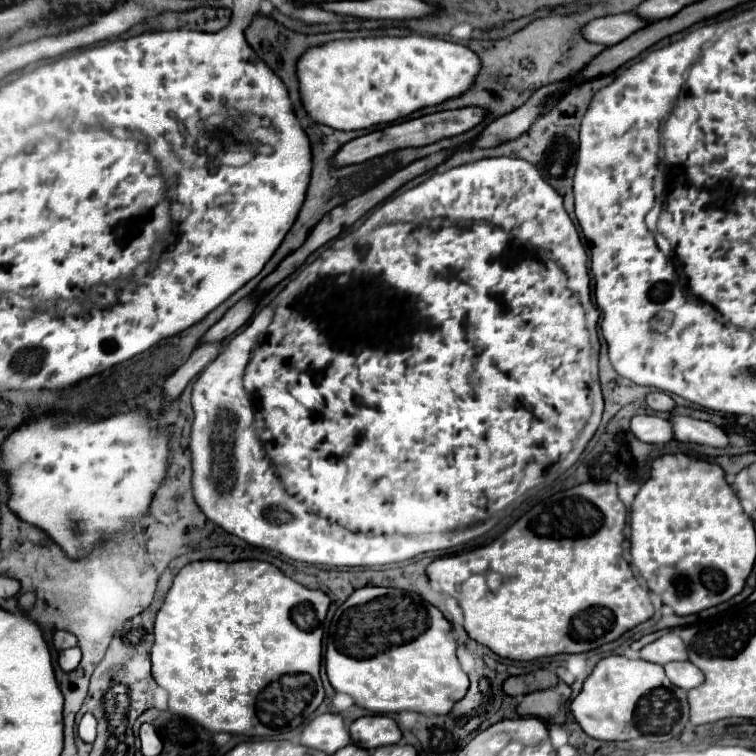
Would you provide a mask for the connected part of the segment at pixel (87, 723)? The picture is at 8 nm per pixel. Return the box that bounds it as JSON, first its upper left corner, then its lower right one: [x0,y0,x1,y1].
[78,714,96,742]

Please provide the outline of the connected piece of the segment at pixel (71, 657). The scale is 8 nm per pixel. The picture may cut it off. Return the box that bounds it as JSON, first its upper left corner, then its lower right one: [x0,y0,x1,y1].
[58,646,82,672]

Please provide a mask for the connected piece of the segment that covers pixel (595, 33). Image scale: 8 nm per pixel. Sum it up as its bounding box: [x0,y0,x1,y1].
[582,14,646,46]

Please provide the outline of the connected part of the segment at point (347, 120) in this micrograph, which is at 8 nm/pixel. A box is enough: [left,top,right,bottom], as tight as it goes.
[298,34,478,130]

